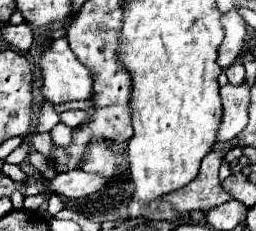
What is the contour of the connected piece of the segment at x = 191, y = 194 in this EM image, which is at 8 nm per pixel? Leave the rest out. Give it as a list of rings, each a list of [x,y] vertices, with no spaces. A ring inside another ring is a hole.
[[[211,150],[201,164],[199,176],[181,188],[179,192],[171,192],[165,196],[169,202],[173,202],[175,210],[181,214],[187,214],[191,210],[209,210],[217,208],[221,202],[231,200],[231,194],[223,190],[221,180],[219,180],[219,168],[224,155],[229,150]]]

